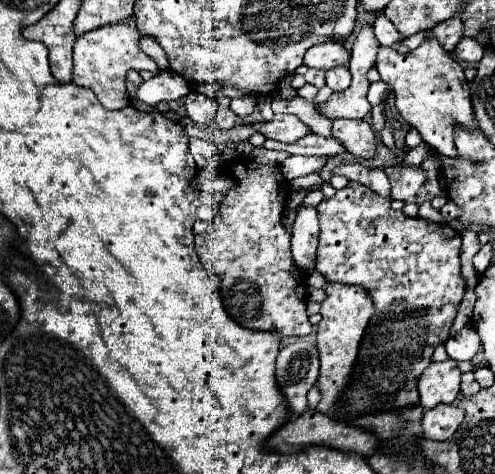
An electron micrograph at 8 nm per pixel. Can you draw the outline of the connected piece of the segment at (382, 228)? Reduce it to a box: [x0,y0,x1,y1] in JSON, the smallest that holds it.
[316,181,466,417]

